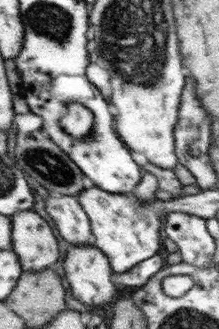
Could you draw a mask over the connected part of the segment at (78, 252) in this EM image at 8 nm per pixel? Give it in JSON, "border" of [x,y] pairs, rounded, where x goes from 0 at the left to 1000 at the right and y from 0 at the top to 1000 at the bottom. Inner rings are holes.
{"border":[[[320,748],[288,799],[333,897],[402,936],[470,933],[530,900],[493,784],[429,748]]]}

